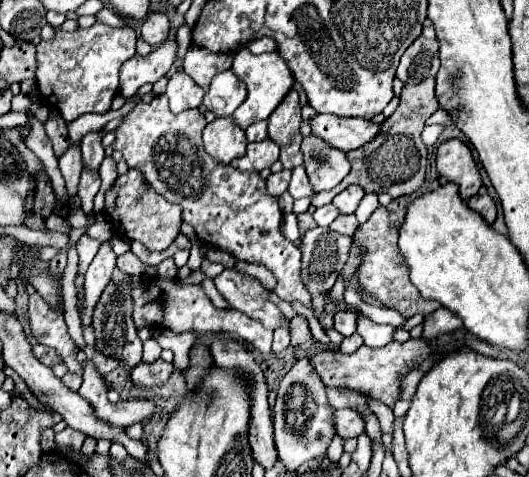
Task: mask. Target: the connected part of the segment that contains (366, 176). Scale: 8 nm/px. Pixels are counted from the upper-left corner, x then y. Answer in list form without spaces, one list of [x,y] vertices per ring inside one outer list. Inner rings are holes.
[[[424,79],[418,85],[404,85],[402,95],[400,95],[400,103],[398,109],[382,123],[382,131],[380,135],[370,141],[368,145],[350,151],[348,159],[352,161],[352,171],[330,191],[322,191],[322,193],[314,193],[312,195],[312,205],[314,207],[322,207],[328,205],[334,195],[338,195],[340,191],[344,191],[348,185],[360,185],[366,193],[388,193],[392,197],[402,197],[402,195],[410,195],[416,189],[420,189],[420,185],[424,183],[424,175],[426,175],[426,145],[422,143],[420,135],[424,129],[426,119],[438,109],[438,101],[434,97],[434,79]]]

